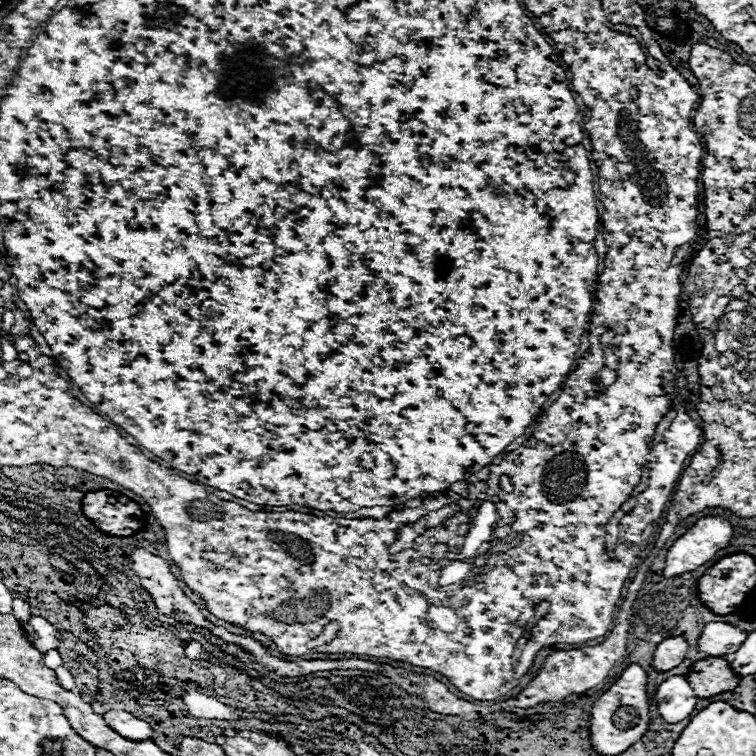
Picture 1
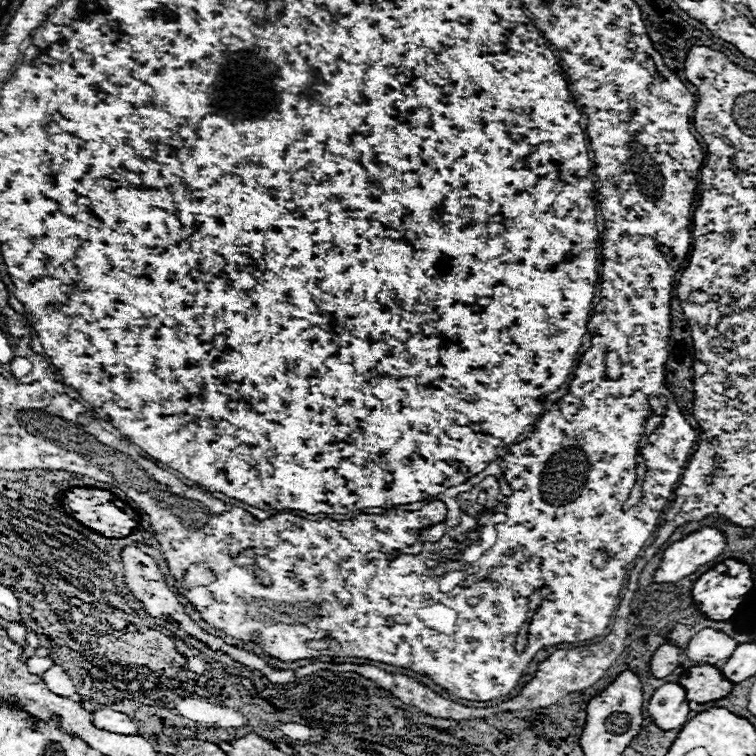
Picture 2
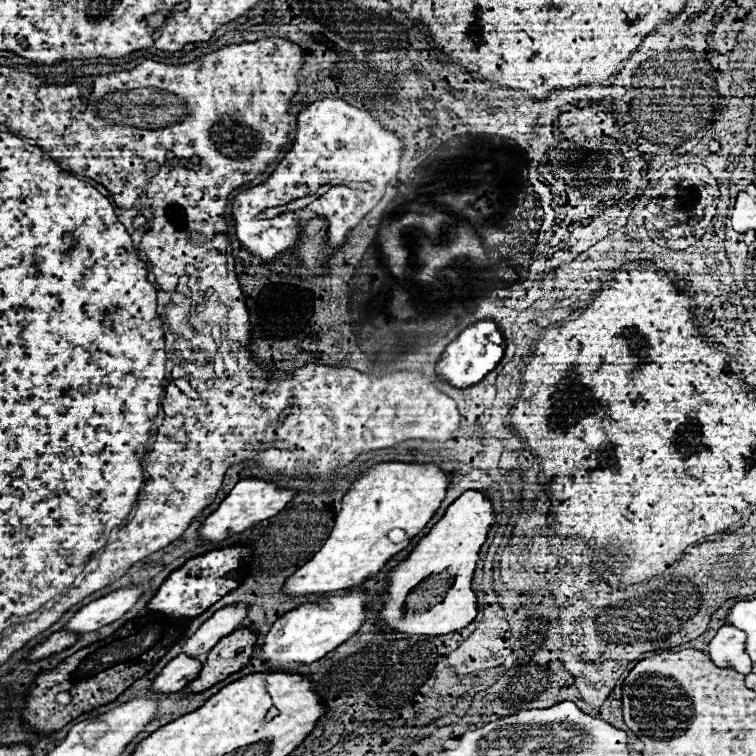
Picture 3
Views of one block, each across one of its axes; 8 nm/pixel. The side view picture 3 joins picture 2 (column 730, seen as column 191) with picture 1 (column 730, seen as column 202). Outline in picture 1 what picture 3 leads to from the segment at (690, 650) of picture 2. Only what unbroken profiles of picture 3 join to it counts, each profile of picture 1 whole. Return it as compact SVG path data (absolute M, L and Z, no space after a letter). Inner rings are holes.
M710 622L702 630L698 648L704 656L728 656L742 646L746 636L746 630L736 628L728 622Z

